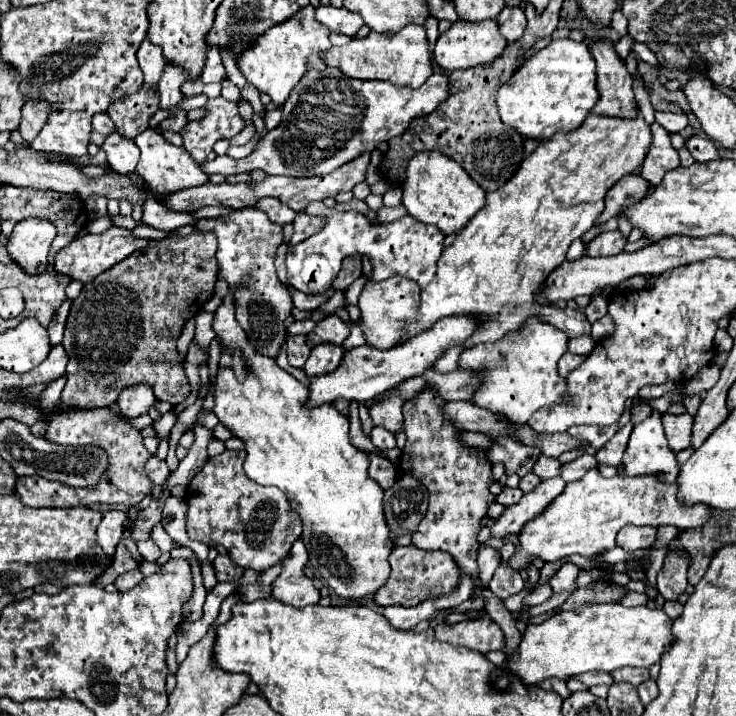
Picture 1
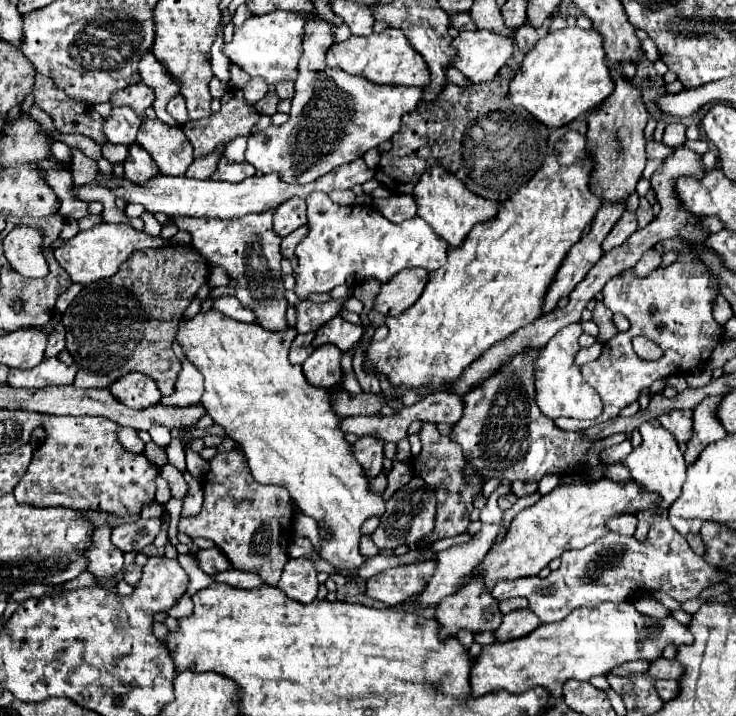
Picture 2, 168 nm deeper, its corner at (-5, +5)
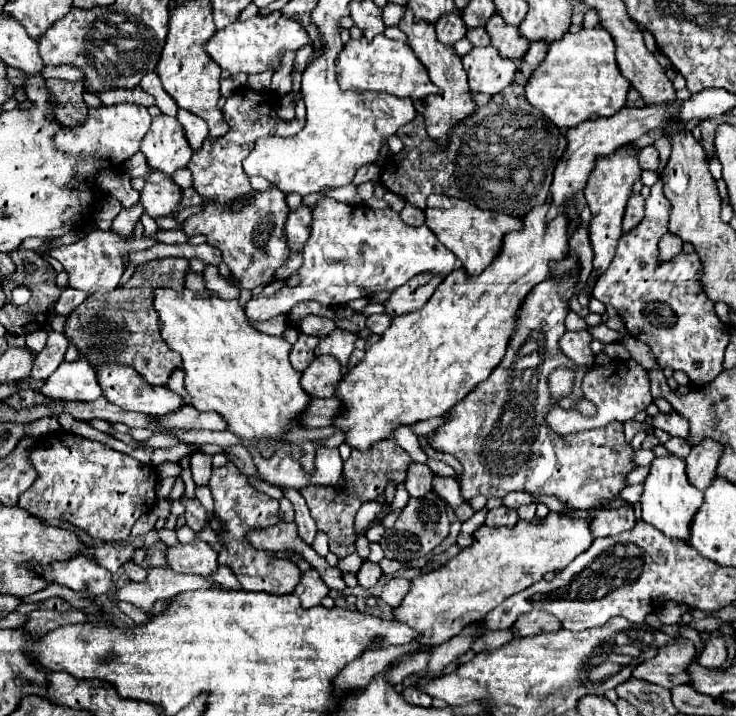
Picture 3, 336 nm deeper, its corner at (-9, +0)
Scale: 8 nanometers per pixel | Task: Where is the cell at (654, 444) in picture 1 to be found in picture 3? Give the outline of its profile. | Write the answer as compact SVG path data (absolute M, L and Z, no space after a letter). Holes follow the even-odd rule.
M662 456L656 458L652 464L652 470L644 482L644 494L640 500L642 506L642 520L652 524L654 528L658 528L660 532L664 532L670 538L678 538L688 542L690 540L690 526L692 520L696 516L696 512L700 510L700 506L704 504L704 492L698 492L686 478L686 470L684 470L684 460L680 460L678 456Z

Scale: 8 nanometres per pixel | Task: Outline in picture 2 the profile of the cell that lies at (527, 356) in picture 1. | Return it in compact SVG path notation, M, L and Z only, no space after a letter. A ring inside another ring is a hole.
M570 325L558 331L546 347L540 349L540 355L534 363L534 387L536 387L536 403L540 411L550 417L574 417L574 419L596 419L602 413L602 401L596 391L584 383L580 369L574 365L574 355L578 353L578 337L582 335L582 327Z

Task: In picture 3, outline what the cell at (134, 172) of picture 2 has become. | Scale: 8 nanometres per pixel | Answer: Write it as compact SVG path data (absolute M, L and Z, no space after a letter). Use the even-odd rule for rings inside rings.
M154 170L140 192L140 200L146 208L146 214L152 218L174 216L182 200L182 188L176 186L170 176Z

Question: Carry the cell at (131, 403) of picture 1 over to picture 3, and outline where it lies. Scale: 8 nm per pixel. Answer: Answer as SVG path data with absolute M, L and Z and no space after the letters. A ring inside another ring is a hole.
M100 364L94 368L96 370L96 378L98 384L104 392L104 398L124 410L134 410L134 412L142 412L142 414L150 414L150 416L166 416L176 412L178 408L184 406L182 396L178 396L176 392L172 392L166 386L152 386L148 384L132 366L124 366L124 364Z

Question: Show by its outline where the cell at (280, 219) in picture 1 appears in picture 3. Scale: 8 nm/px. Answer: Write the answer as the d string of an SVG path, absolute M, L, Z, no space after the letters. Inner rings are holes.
M300 206L296 212L290 212L288 222L286 222L286 238L288 246L294 254L302 252L308 234L310 234L310 224L312 224L312 212L306 206Z

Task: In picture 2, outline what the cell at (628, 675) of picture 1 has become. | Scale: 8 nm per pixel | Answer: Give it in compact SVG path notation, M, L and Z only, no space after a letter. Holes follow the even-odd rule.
M660 657L660 659L656 659L656 661L650 663L648 675L652 679L678 679L682 675L682 667L674 659Z

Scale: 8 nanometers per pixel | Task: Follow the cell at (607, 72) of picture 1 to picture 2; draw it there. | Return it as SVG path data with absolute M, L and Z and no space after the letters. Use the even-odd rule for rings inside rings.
M610 69L610 75L614 79L614 91L590 113L586 133L586 147L594 157L592 187L606 201L622 199L622 195L630 195L634 191L646 165L644 127L648 121L648 111L642 103L642 87L634 85L614 69Z

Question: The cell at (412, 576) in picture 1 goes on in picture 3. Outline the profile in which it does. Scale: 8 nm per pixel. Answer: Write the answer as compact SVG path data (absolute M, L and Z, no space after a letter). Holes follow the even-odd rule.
M392 578L392 580L384 586L380 598L382 598L388 606L396 608L396 606L402 602L402 598L408 594L408 590L410 590L410 580L406 580L406 578Z

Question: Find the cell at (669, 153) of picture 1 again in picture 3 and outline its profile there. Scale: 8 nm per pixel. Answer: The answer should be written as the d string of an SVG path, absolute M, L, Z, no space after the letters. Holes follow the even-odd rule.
M646 146L638 152L638 162L642 170L656 170L658 168L658 152L654 146Z

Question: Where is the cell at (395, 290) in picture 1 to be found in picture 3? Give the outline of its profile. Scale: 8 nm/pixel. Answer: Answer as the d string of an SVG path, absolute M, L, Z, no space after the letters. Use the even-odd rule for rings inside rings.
M426 272L422 276L416 276L414 280L410 280L410 284L404 284L402 288L396 288L390 294L390 298L384 304L386 312L390 316L398 316L398 314L408 314L422 308L442 280L444 276L436 272Z

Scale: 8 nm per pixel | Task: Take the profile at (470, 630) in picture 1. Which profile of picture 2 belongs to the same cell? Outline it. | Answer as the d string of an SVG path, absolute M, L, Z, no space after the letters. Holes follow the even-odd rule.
M516 609L504 615L502 625L494 631L494 637L496 641L512 641L512 639L528 635L538 625L540 625L540 619L530 609Z

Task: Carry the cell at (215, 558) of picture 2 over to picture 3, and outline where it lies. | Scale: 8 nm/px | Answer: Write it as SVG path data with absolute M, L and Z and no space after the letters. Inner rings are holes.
M194 538L192 544L176 544L166 548L166 562L174 572L210 576L218 570L216 552L200 538Z

